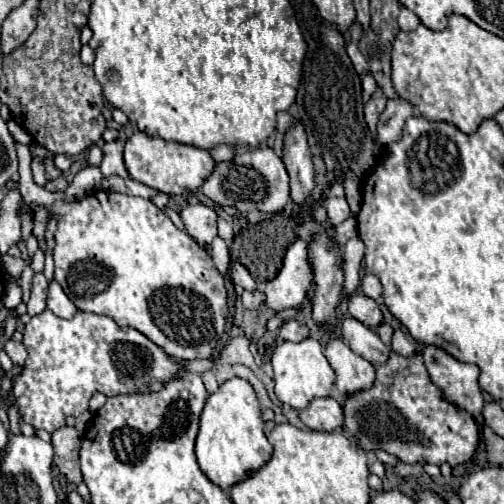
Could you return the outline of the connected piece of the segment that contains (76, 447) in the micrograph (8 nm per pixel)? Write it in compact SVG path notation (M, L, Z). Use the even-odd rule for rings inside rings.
M64 426L52 434L52 446L54 446L54 464L58 466L60 474L66 476L70 482L80 484L80 464L78 464L78 452L80 452L80 436L76 428Z

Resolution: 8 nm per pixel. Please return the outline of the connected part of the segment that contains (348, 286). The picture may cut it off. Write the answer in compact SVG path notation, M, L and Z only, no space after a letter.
M352 236L346 244L344 244L344 288L348 294L356 292L360 284L359 270L362 256L364 256L364 242L358 236Z

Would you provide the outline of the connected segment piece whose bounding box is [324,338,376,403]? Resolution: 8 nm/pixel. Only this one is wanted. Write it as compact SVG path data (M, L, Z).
M332 338L324 350L330 366L336 372L336 380L330 390L330 396L342 403L347 396L358 394L374 386L376 370L374 364L356 356L348 344L340 338Z

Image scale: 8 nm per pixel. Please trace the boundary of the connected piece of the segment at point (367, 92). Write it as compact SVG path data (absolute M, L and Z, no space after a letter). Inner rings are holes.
M369 71L364 72L361 75L361 82L362 82L362 99L364 103L366 103L369 99L371 94L375 91L377 85L376 82Z

